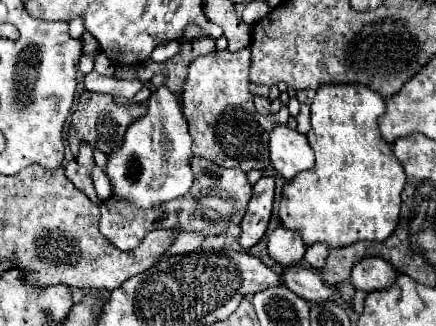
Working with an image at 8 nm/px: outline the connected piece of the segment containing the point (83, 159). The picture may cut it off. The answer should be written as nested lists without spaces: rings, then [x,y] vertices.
[[[82,144],[80,146],[80,152],[76,156],[76,162],[68,162],[66,164],[66,176],[68,180],[78,188],[82,190],[92,202],[100,202],[98,196],[96,196],[96,190],[94,190],[94,184],[92,184],[92,168],[94,168],[94,158],[92,158],[92,148]]]

